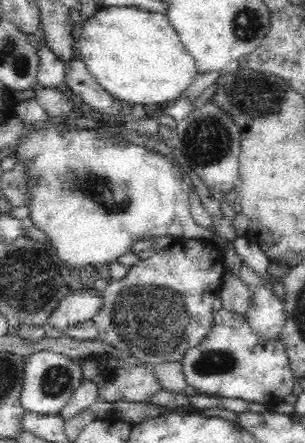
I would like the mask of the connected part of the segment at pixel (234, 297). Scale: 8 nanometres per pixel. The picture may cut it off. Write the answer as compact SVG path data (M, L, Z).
M229 270L225 271L219 294L223 309L245 314L253 299L252 292L253 289L248 287L239 276L235 276Z

